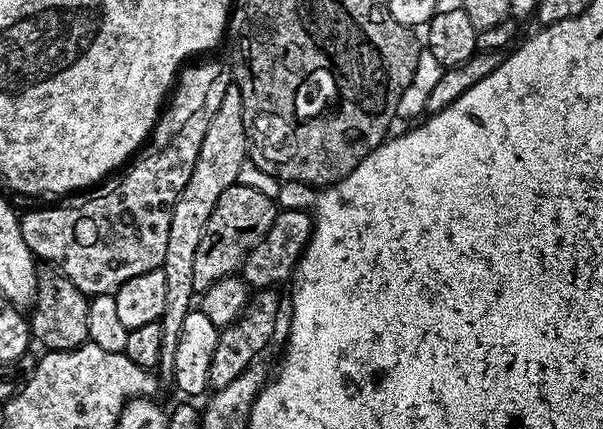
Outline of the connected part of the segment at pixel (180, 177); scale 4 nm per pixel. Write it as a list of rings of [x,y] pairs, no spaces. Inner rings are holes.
[[[212,64],[209,68],[196,69],[191,67],[185,67],[179,73],[178,83],[170,96],[170,103],[161,111],[160,118],[156,121],[155,135],[160,135],[164,141],[157,148],[150,149],[148,156],[141,155],[123,173],[125,176],[117,184],[110,185],[105,192],[100,192],[97,196],[72,194],[63,202],[53,203],[56,204],[53,208],[36,208],[33,212],[20,216],[22,238],[33,257],[40,262],[49,260],[52,263],[49,265],[55,271],[63,272],[66,278],[70,278],[70,282],[74,282],[74,286],[78,286],[78,290],[82,290],[86,297],[111,296],[123,284],[130,282],[130,278],[138,278],[138,274],[146,274],[155,268],[164,267],[166,238],[170,235],[170,214],[174,214],[174,206],[186,182],[190,182],[190,174],[194,174],[194,162],[198,162],[202,138],[206,138],[210,118],[218,114],[218,106],[222,106],[224,93],[223,87],[212,88],[220,80],[218,65]],[[192,80],[208,89],[205,92],[192,92]]]

